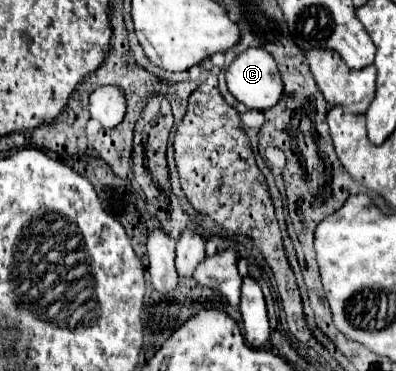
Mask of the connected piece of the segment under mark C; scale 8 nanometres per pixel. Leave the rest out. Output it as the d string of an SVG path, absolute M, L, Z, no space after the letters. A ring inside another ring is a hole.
M246 48L244 52L240 52L232 60L232 64L226 68L226 84L228 84L230 94L238 102L242 102L246 108L254 108L254 110L272 108L282 96L280 72L274 64L274 58L262 48Z

